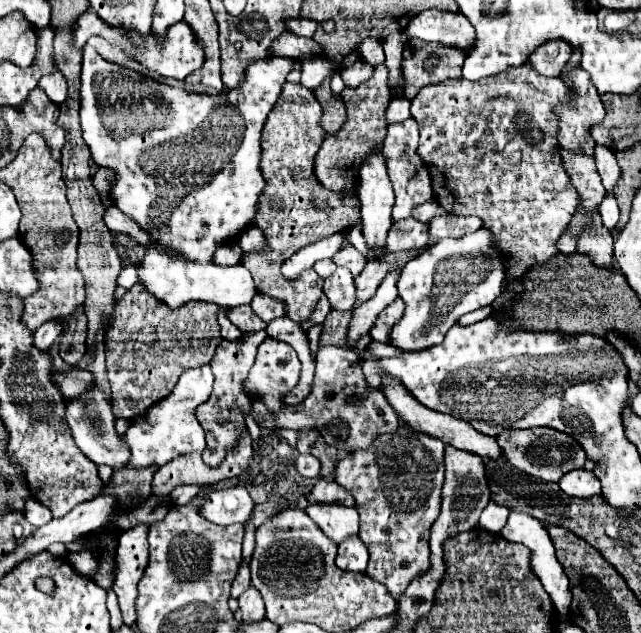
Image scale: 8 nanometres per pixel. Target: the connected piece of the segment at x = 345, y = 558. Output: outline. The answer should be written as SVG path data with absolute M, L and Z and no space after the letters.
M350 536L338 544L338 556L336 556L336 566L340 570L350 570L350 572L364 572L368 564L368 550L364 542L358 536Z

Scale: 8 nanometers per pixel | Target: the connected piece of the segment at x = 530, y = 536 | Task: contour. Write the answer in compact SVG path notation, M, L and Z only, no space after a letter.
M510 512L508 516L508 522L506 526L502 528L502 538L506 538L508 542L518 542L518 544L524 544L528 550L530 550L530 570L534 570L534 574L538 576L538 580L542 582L544 590L550 594L552 602L554 602L554 608L558 610L560 616L566 616L568 614L568 606L570 606L570 584L568 584L568 578L562 570L562 566L558 564L556 556L554 556L554 546L550 544L550 538L544 530L544 526L532 518L530 514L522 514L522 512Z

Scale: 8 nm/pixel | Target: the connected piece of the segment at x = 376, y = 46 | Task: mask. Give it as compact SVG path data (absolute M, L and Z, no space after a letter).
M366 38L366 40L356 48L356 52L362 56L364 62L368 62L368 64L372 64L372 66L384 62L384 50L382 50L382 42L380 42L380 40Z

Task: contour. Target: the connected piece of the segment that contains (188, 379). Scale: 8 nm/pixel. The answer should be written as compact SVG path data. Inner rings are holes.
M200 366L194 370L186 370L178 384L174 386L174 390L162 398L160 402L156 402L154 406L150 406L150 410L146 410L146 418L136 418L136 422L128 428L124 442L132 452L132 460L130 460L130 468L146 468L146 466L164 466L166 462L170 462L176 456L182 454L192 454L192 452L202 452L206 442L204 442L204 430L200 426L200 422L196 420L196 406L206 402L210 392L212 392L212 382L214 382L214 374L210 370L210 366Z

